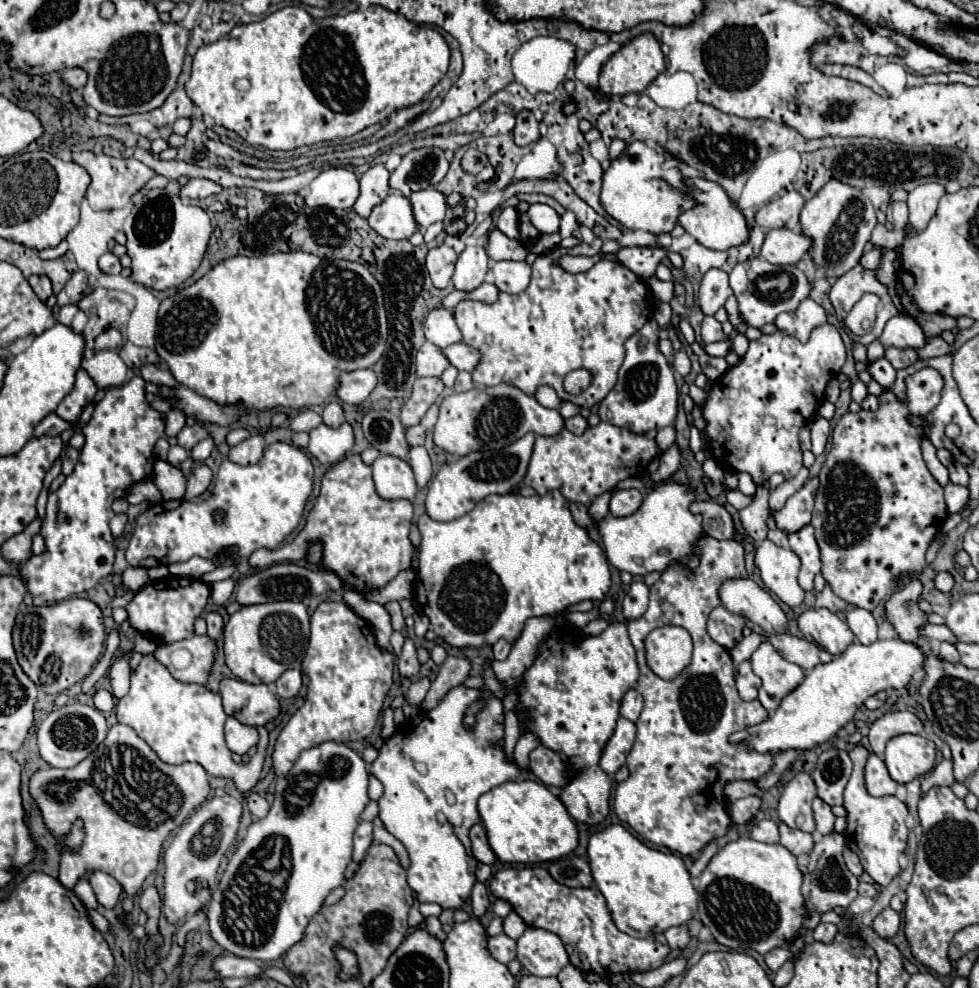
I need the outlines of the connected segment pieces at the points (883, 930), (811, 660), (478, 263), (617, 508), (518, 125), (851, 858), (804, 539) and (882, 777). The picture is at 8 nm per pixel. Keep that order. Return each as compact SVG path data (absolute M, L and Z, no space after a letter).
M885 908L877 918L873 920L873 930L881 938L893 938L901 926L901 916L893 908Z
M775 634L769 636L769 642L775 646L775 650L787 660L793 662L797 666L801 666L803 670L813 670L819 662L829 662L833 660L833 656L829 652L825 652L823 648L819 648L813 642L807 642L805 638L797 638L791 634Z
M467 246L457 262L455 262L455 272L453 272L453 286L457 290L473 290L477 288L479 284L483 284L485 280L485 274L487 274L487 252L483 246Z
M617 490L611 498L609 512L613 516L629 516L633 514L643 502L643 496L639 490Z
M521 110L515 114L515 128L513 128L513 140L517 146L527 146L541 138L539 134L539 122L535 120L531 110Z
M849 848L843 852L843 856L845 856L845 862L847 862L847 867L851 873L856 876L859 876L861 872L864 872L863 867L861 866L860 860L858 856L855 856Z
M807 524L799 532L787 534L789 548L799 556L801 560L801 572L799 572L799 584L805 592L813 590L813 578L821 572L821 560L819 560L819 548L813 536L813 526Z
M871 754L867 758L865 782L867 782L867 790L869 790L871 796L895 794L895 788L897 788L897 782L889 776L889 772L885 768L885 762L875 754Z

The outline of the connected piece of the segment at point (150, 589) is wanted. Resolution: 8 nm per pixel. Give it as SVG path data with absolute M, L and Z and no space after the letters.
M167 576L165 580L155 582L155 584L149 582L133 596L133 600L125 606L127 620L137 632L155 636L153 640L157 640L161 644L171 644L171 642L193 636L193 622L201 616L203 608L207 606L209 596L211 596L211 590L201 580Z

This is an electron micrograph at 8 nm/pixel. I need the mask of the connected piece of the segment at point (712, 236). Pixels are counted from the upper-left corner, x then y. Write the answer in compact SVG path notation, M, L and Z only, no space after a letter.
M685 178L685 184L689 188L691 198L695 200L695 206L679 216L679 224L685 228L687 234L691 234L699 244L711 250L725 250L731 246L739 246L749 238L745 218L741 216L739 208L729 200L729 196L725 196L725 190L719 184L713 184L705 178Z

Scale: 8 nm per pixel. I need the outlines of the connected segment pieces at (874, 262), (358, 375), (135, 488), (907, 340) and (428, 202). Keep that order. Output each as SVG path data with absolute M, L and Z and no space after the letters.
M873 248L871 252L867 252L867 254L861 256L861 262L859 264L863 268L867 268L867 270L877 270L879 262L881 262L881 248Z
M373 370L341 372L337 380L339 380L339 386L335 392L337 398L345 404L355 404L355 406L359 406L377 386L377 376Z
M147 478L147 480L135 482L135 484L129 488L125 500L127 500L129 504L141 504L141 502L151 502L151 504L153 504L153 502L159 502L159 500L161 500L161 492L159 492L157 486Z
M901 314L901 316L893 316L885 324L885 330L883 330L879 342L883 344L883 348L895 346L895 348L919 350L925 344L925 334L913 316Z
M425 188L421 192L411 194L409 198L411 208L413 208L413 218L417 228L423 232L429 224L439 222L445 218L445 196L441 192L437 192L435 188Z

